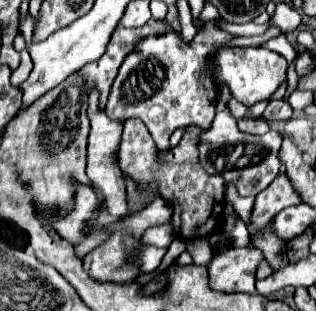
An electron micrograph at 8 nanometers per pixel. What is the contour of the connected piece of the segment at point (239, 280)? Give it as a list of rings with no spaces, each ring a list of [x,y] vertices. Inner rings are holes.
[[[254,246],[216,254],[208,264],[208,286],[214,292],[254,294],[254,272],[260,260],[262,254]]]

